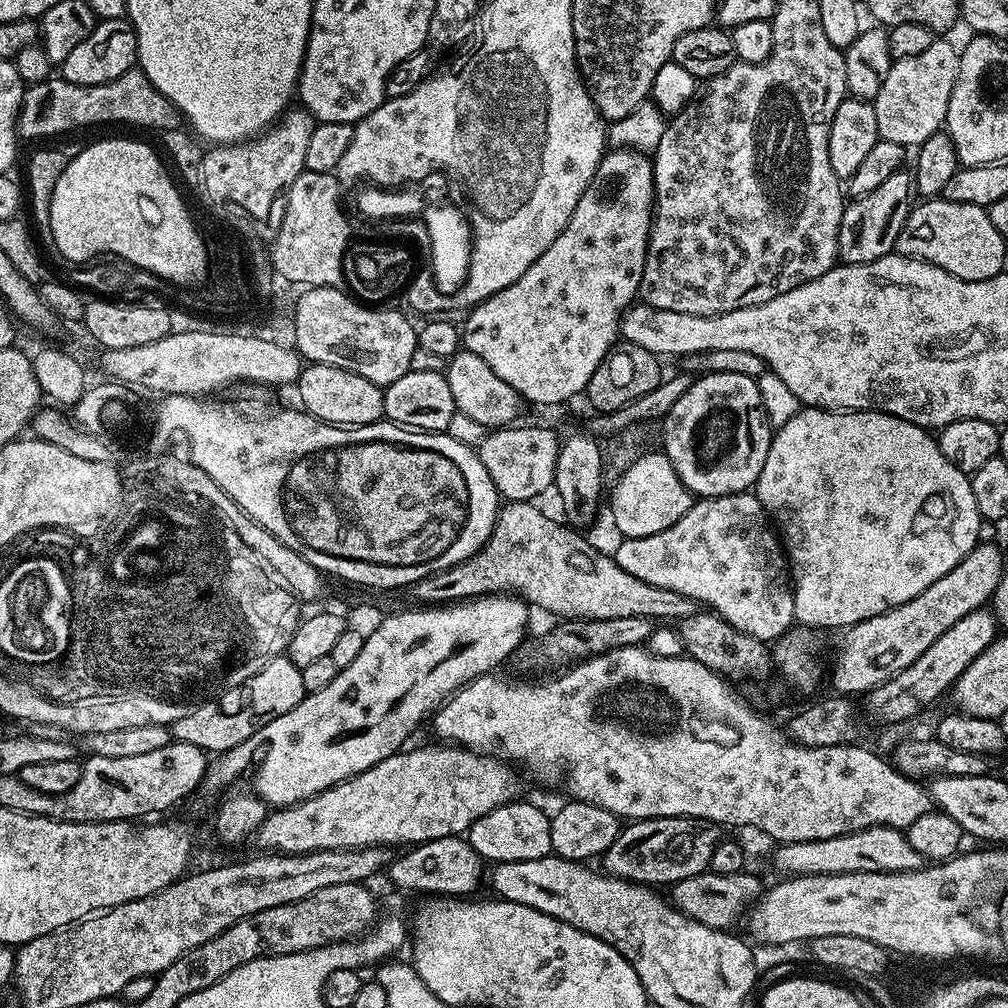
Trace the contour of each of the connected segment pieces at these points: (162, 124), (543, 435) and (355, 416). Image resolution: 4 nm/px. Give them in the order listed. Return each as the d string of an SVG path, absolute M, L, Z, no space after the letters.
M139 67L98 86L78 86L63 78L49 78L41 84L25 87L24 100L20 103L20 117L16 119L16 130L21 141L36 140L39 136L56 136L59 132L72 132L75 128L88 128L91 124L141 124L144 128L167 130L177 127L178 113L174 105L148 81Z
M517 426L489 431L477 445L476 453L505 501L532 502L555 483L561 437L546 426Z
M309 363L301 367L299 388L300 400L304 403L303 411L317 420L324 420L327 424L369 425L375 424L384 416L384 389L367 378L362 378L362 374L354 374L338 366Z

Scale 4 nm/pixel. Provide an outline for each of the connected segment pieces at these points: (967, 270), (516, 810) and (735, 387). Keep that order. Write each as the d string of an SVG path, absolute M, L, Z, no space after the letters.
M925 199L909 211L896 239L895 251L901 256L924 260L963 280L985 280L1005 271L1002 258L1006 255L1006 241L994 230L994 222L990 222L987 211L977 204Z
M509 802L490 810L488 814L482 814L466 833L466 839L470 846L479 854L485 862L526 862L530 858L542 858L553 855L550 842L550 816L543 812L536 804L520 804L521 802Z
M710 372L697 375L693 385L663 418L662 425L662 451L670 458L674 470L678 470L678 478L682 478L684 485L696 498L749 491L755 485L758 474L762 474L762 466L774 435L773 425L769 424L768 415L764 413L756 380L746 374L736 373Z

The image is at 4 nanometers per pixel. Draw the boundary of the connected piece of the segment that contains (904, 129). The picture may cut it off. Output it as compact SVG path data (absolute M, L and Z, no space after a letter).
M948 38L933 39L932 44L922 54L914 54L910 58L893 60L889 73L883 79L882 88L874 100L874 114L878 118L878 134L886 142L898 142L905 146L919 146L926 142L935 132L945 127L944 119L950 106L950 94L954 90L954 82L960 73L960 52Z

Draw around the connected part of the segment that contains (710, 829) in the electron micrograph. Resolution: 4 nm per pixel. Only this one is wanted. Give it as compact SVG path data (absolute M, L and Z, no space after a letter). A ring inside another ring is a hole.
M687 816L633 821L621 829L619 837L601 856L601 867L608 875L632 883L671 886L709 869L713 850L722 838L720 832L719 825Z

